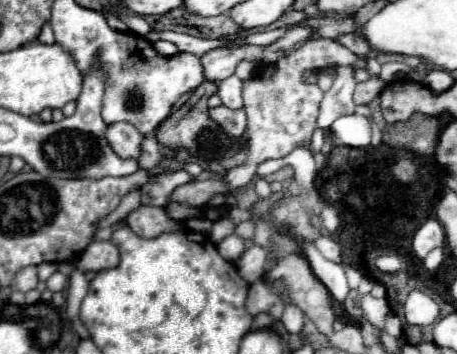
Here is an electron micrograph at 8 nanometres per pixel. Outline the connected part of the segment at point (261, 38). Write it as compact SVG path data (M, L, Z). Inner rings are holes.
M284 26L284 28L278 28L278 30L270 30L270 32L256 32L256 34L248 34L248 36L238 36L242 42L248 42L248 44L258 44L258 46L270 46L274 44L278 38L282 38L292 26Z

